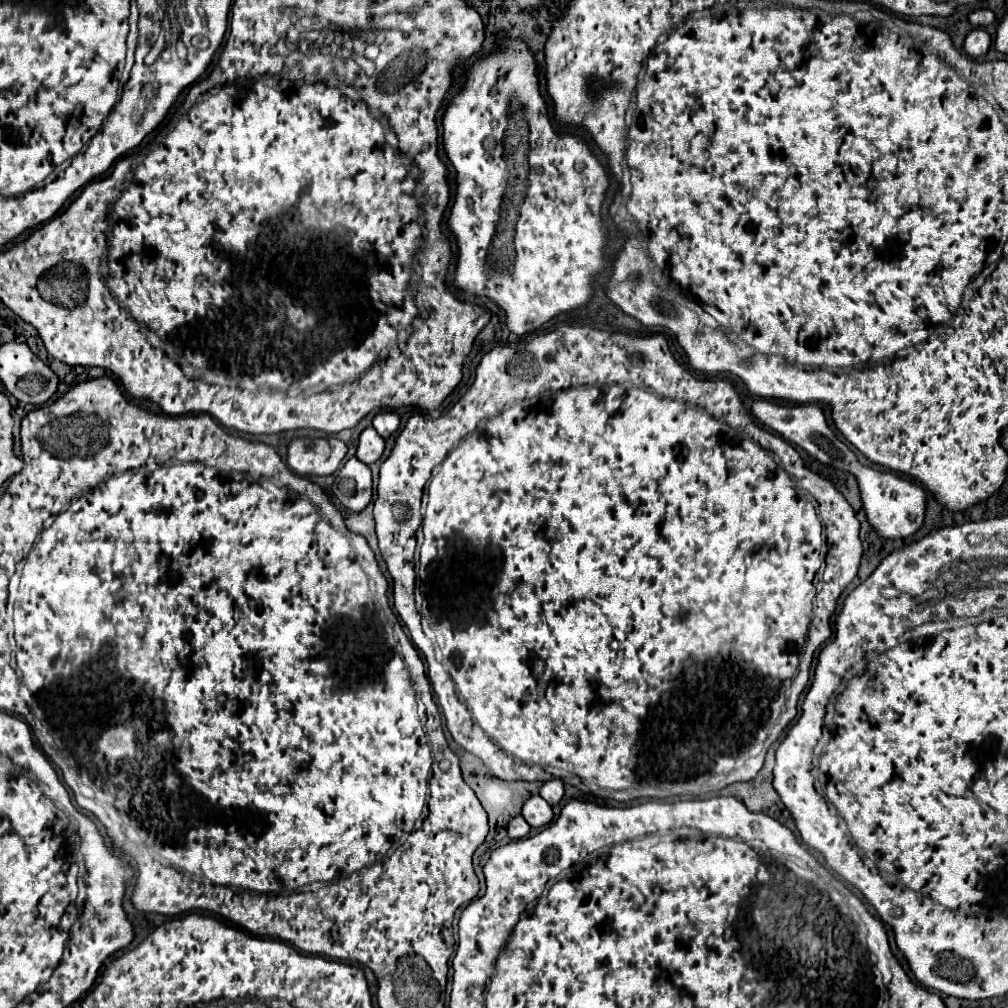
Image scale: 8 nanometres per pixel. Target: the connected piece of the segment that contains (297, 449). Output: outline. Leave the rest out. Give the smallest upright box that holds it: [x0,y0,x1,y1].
[288,436,346,476]

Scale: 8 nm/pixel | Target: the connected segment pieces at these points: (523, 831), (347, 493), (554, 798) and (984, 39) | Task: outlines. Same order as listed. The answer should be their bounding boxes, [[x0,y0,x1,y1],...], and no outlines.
[[508,816,530,840],[334,456,372,512],[540,780,564,806],[964,28,990,58]]

